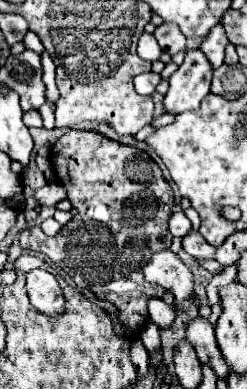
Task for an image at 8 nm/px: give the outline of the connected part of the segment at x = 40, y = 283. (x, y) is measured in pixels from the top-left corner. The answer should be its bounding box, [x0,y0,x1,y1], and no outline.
[25,269,65,319]

